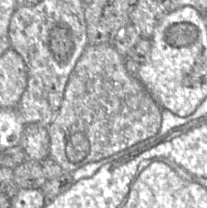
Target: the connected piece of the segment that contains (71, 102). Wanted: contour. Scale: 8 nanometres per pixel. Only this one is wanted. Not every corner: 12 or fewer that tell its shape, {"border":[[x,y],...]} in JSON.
{"border":[[88,45],[48,125],[64,172],[155,137],[162,109]]}

